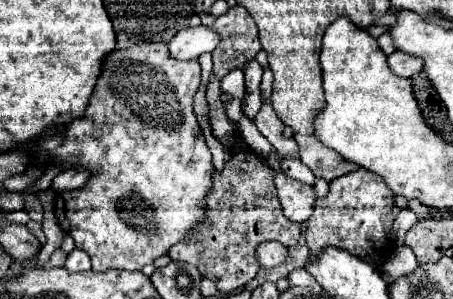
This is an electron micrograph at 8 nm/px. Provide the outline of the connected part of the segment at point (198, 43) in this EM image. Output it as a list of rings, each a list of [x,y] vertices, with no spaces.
[[[196,25],[196,27],[186,27],[184,31],[178,31],[168,47],[172,57],[180,61],[190,61],[190,59],[198,59],[206,51],[214,51],[218,41],[220,37],[212,29],[204,25]]]

